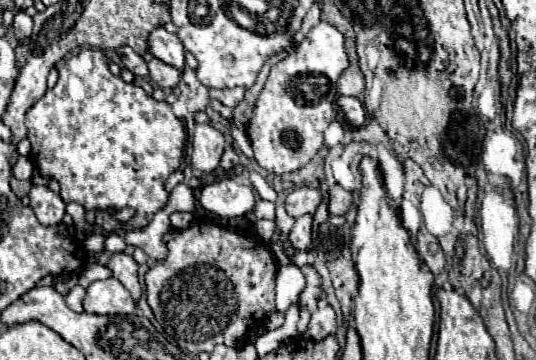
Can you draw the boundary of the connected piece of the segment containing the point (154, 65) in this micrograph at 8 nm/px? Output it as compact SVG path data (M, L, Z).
M153 58L149 62L149 78L155 86L159 86L161 90L171 90L179 84L179 76L181 72L165 62L159 62L157 58Z

